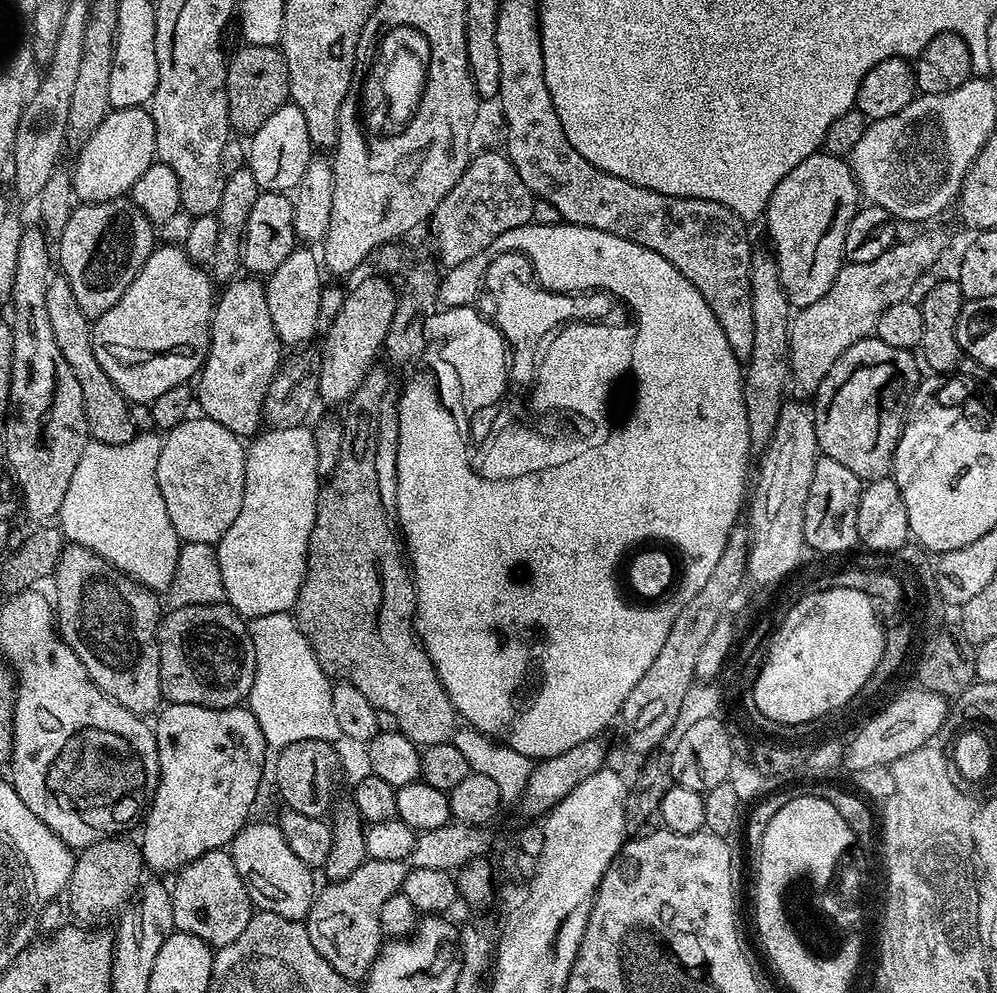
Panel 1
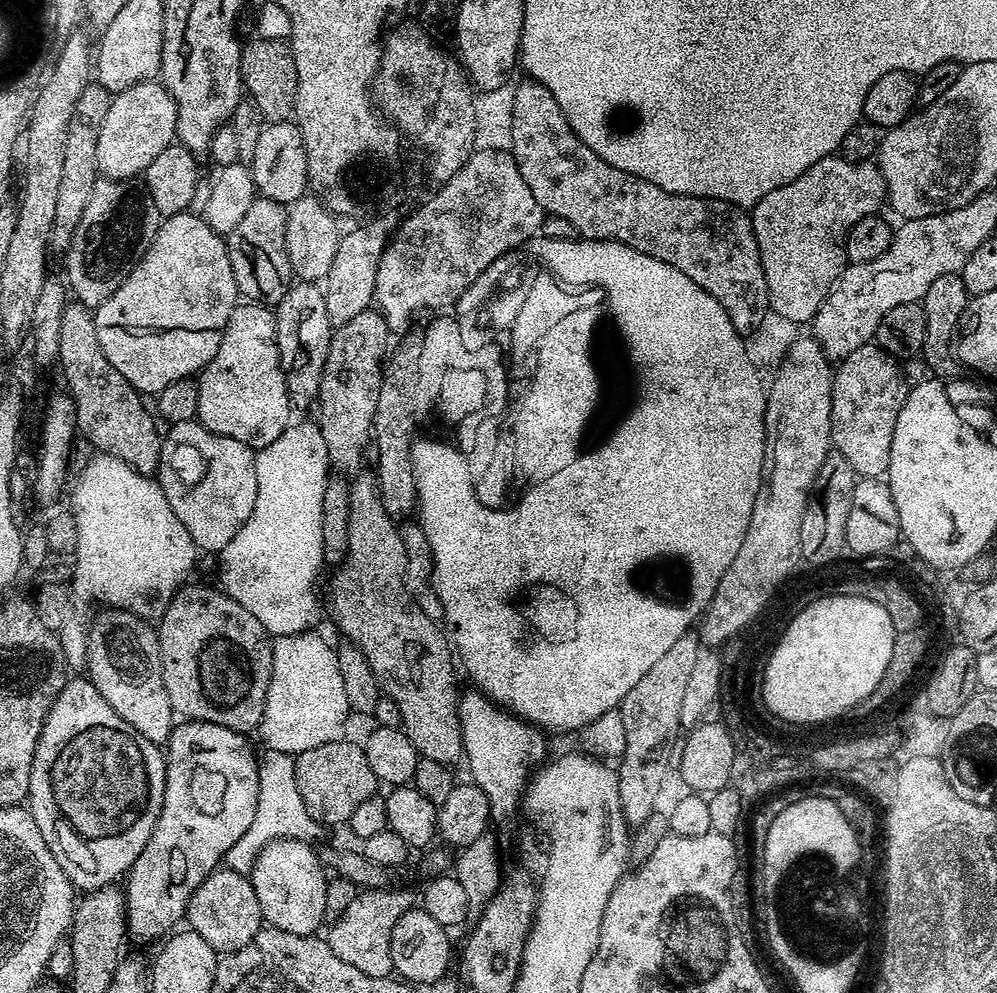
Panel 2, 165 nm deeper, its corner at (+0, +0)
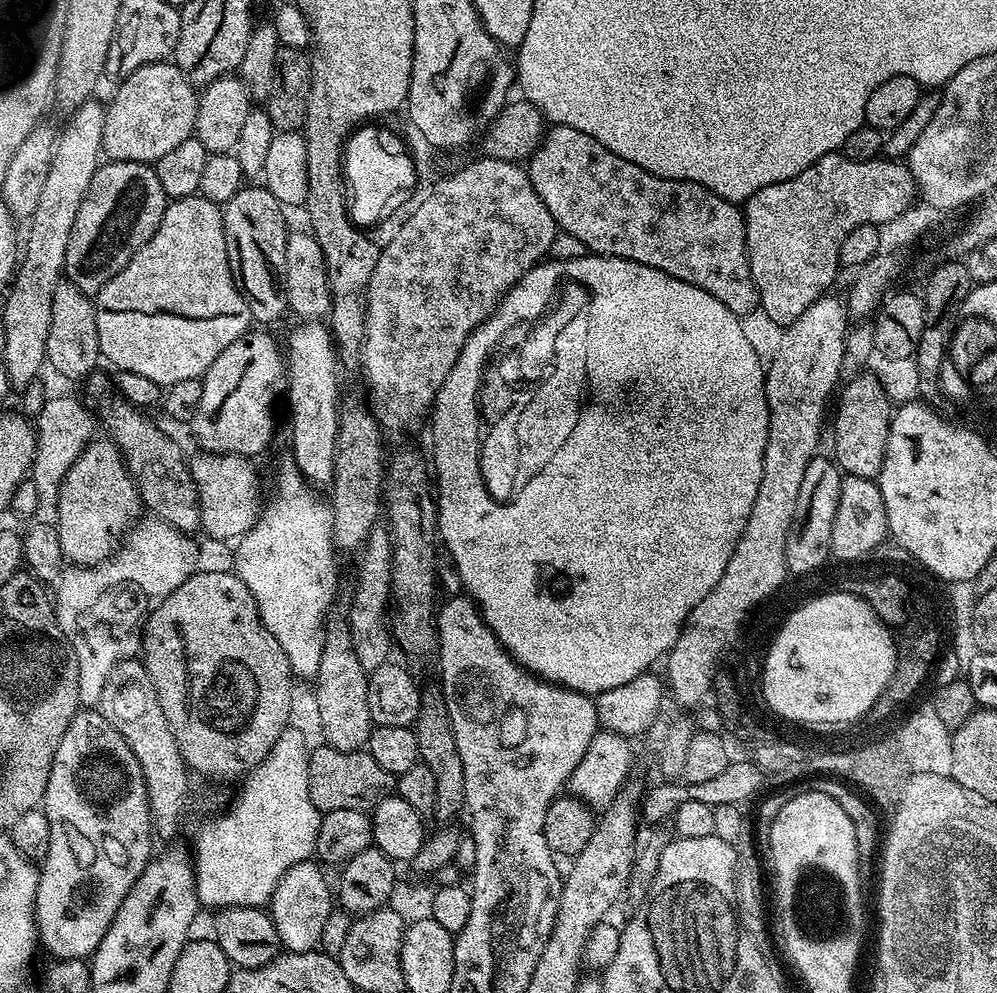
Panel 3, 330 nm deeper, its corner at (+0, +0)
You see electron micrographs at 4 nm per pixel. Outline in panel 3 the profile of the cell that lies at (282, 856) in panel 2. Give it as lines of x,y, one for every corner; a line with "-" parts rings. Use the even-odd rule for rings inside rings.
303,860
282,874
274,890
270,915
278,930
281,945
289,952
311,952
320,947
322,926
326,926
326,918
330,918
334,910
334,892
328,889
328,880
323,870
319,863

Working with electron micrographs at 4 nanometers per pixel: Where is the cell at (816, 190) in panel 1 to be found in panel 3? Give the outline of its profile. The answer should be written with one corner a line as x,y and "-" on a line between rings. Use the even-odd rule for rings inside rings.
831,152
826,154
826,158
818,158
818,162
814,162
814,166
802,170
802,174
798,174
786,182
774,182
774,186
766,186
762,190
758,190
758,194
754,194
749,200
744,201
742,211
744,225
746,226
746,246
748,247
750,270
756,283
756,289
760,291
759,311
766,313
774,322
785,326
794,323
798,318
802,318
802,314
806,314
806,310
810,310
812,303
831,289
828,287
835,282
836,271
841,271
840,247
842,246
842,241
846,238
846,234
850,234
850,230
854,230
854,226
862,226
863,224
879,226
890,222
891,219
897,218
903,211
911,207
917,196
916,180
912,177
912,172
907,163
901,162
896,158
877,158
866,162
854,162
840,152

